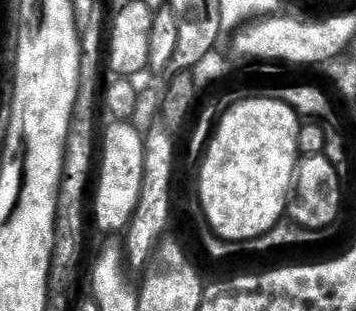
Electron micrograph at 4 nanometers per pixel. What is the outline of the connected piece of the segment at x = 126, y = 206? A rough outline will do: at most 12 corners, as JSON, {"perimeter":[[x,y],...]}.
{"perimeter":[[111,124],[99,144],[91,220],[129,228],[144,188],[146,137]]}

